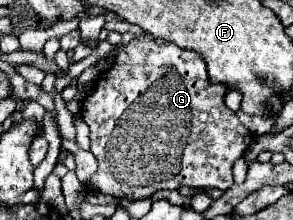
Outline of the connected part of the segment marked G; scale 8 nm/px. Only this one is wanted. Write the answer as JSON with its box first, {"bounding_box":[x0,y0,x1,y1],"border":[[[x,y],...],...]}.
{"bounding_box":[81,36,253,200],"border":[[[151,36],[135,38],[119,46],[113,66],[101,74],[95,88],[81,104],[81,118],[91,130],[89,152],[97,158],[99,168],[89,178],[87,186],[105,196],[127,200],[149,198],[159,190],[177,190],[181,186],[193,188],[219,188],[233,186],[231,166],[245,154],[253,134],[239,122],[223,98],[229,86],[211,84],[203,58],[193,50],[181,50],[169,42],[157,44]]]}

